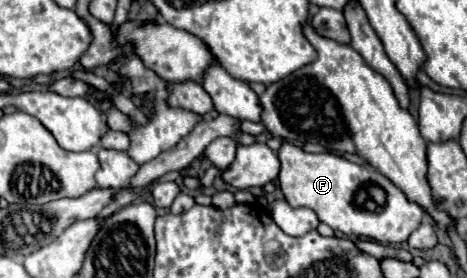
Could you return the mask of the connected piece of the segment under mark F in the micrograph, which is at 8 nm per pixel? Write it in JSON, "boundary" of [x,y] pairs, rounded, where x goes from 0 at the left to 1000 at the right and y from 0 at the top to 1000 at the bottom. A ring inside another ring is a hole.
{"boundary":[[[617,511],[600,532],[600,583],[604,612],[595,633],[595,662],[617,734],[625,734],[630,748],[668,748],[694,806],[749,856],[788,856],[818,878],[852,878],[869,871],[874,849],[904,799],[908,755],[895,734],[874,727],[865,691],[857,691],[857,676],[848,676],[827,633],[809,626],[801,604],[788,604],[779,590],[754,590],[702,547],[660,554]],[[797,705],[805,712],[801,734],[784,734]]]}

